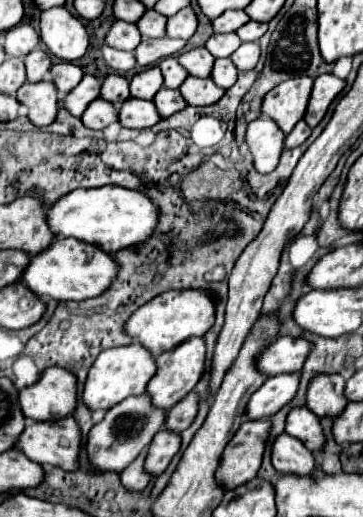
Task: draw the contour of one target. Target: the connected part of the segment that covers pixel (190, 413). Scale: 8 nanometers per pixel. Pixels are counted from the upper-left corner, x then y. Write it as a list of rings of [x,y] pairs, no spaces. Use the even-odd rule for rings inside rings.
[[[189,392],[181,402],[177,402],[165,416],[165,428],[171,432],[183,432],[195,418],[199,406],[199,396],[195,392]]]

